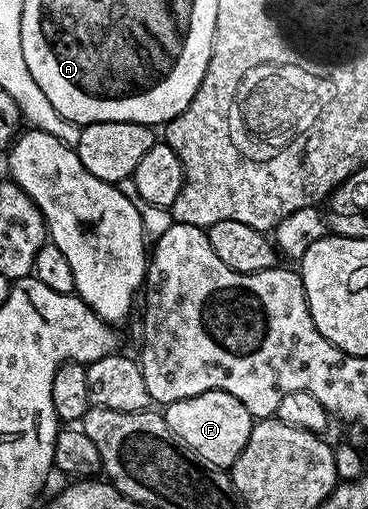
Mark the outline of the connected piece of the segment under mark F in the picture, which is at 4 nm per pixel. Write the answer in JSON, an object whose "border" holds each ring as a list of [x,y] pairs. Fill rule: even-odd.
{"border":[[[205,391],[201,395],[193,395],[189,399],[181,399],[177,403],[169,403],[162,410],[163,417],[167,420],[169,431],[181,439],[201,459],[211,465],[230,467],[234,465],[237,455],[245,447],[251,434],[253,418],[251,412],[241,403],[241,399],[233,399],[225,391]]]}

